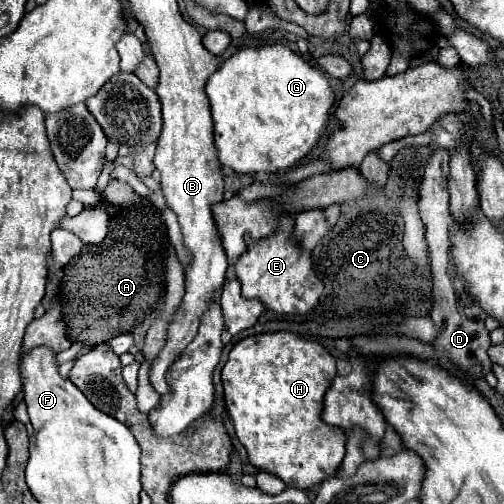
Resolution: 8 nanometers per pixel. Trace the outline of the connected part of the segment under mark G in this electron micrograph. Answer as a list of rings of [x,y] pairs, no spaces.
[[[281,44],[243,48],[235,52],[215,74],[211,74],[205,92],[211,102],[219,160],[223,166],[229,166],[239,174],[277,174],[303,160],[325,134],[329,110],[335,104],[335,94],[329,86],[329,80],[317,68],[309,66],[301,56]]]

